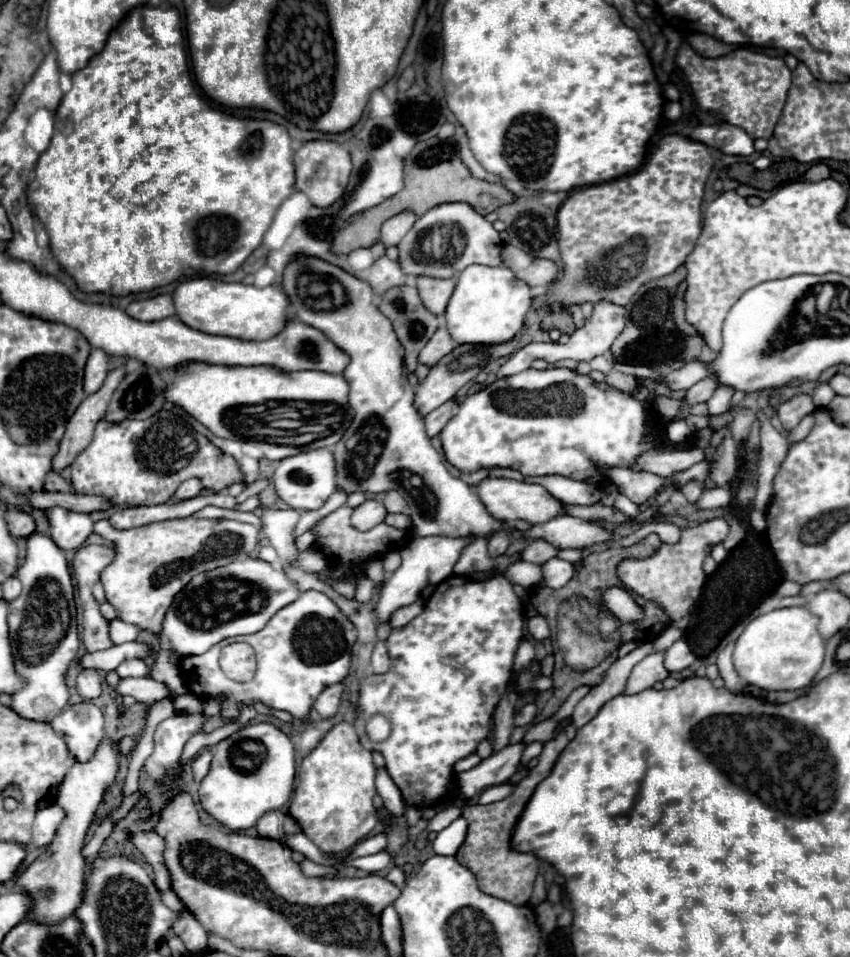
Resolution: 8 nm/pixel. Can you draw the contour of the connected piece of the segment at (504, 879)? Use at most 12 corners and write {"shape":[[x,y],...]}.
{"shape":[[568,723],[546,741],[538,765],[512,795],[464,807],[456,853],[480,891],[528,903],[538,857],[510,849],[536,785],[574,739]]}

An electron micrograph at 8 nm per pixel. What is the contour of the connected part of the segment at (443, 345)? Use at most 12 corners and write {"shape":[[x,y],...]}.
{"shape":[[438,329],[418,355],[418,363],[434,367],[456,347],[446,329]]}

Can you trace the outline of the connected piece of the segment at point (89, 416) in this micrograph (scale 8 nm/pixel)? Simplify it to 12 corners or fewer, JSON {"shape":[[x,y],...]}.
{"shape":[[124,363],[108,373],[106,383],[80,403],[68,419],[56,473],[92,441],[96,423],[106,413],[110,395],[126,375]]}

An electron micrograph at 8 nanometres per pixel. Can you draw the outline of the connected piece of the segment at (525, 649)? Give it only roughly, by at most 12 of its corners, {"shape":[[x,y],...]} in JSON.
{"shape":[[522,641],[516,651],[514,671],[530,667],[534,647]]}

